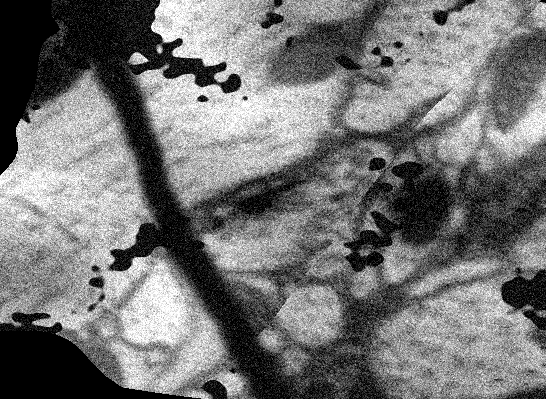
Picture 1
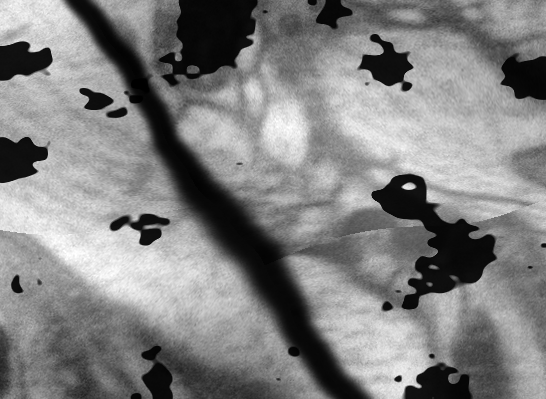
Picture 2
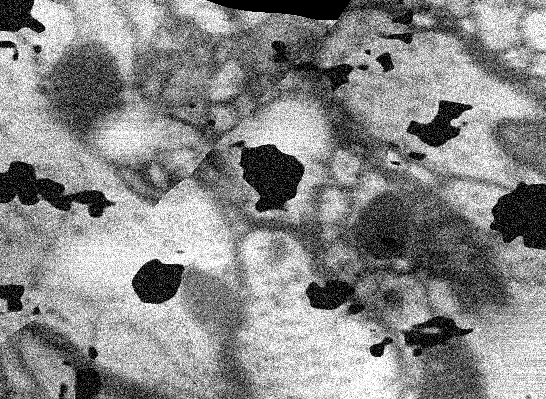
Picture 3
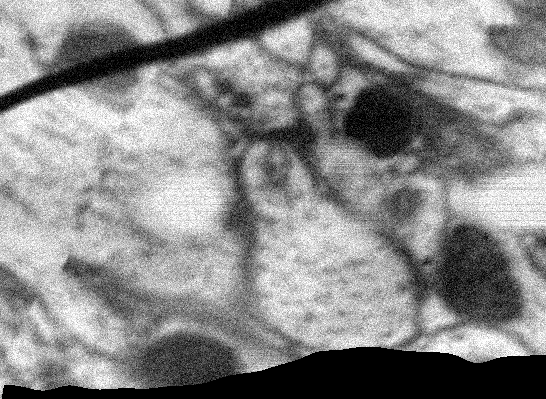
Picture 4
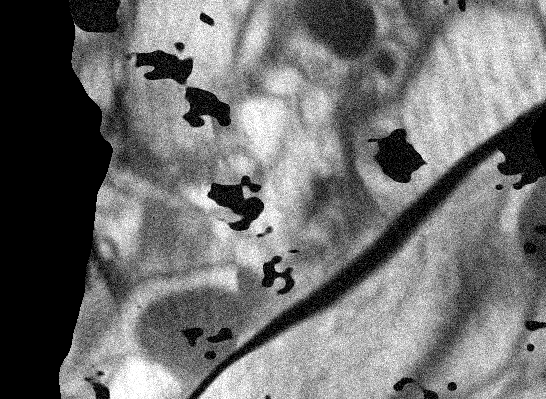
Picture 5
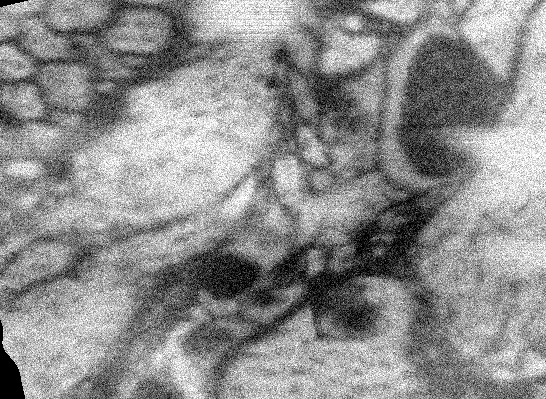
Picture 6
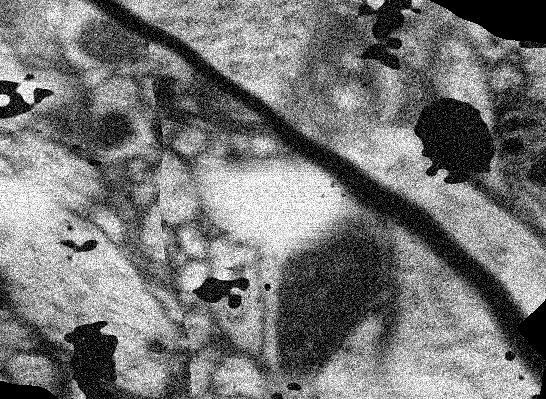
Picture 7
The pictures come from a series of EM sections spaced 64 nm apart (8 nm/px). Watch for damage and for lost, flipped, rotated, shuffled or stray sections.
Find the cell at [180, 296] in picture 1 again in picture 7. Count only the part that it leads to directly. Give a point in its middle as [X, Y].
[343, 381]

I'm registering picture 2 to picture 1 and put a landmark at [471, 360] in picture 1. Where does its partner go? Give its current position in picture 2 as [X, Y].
[460, 114]

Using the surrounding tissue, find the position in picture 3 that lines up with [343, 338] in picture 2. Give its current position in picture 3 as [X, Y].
[310, 336]

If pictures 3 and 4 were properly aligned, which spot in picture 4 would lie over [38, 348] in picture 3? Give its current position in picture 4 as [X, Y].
[68, 294]

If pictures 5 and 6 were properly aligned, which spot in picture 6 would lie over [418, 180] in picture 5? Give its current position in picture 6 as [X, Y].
[377, 334]

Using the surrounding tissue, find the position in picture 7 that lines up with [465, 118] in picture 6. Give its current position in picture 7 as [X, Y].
[348, 275]

